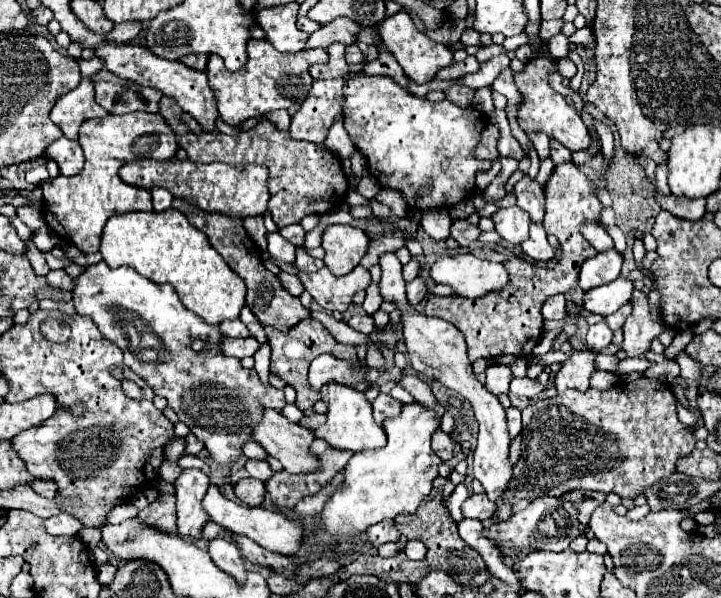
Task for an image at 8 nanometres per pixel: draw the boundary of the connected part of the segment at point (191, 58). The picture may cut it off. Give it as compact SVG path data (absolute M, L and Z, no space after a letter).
M200 53L200 55L186 55L180 59L184 65L192 67L192 69L198 69L198 71L204 71L206 65L208 65L208 55Z

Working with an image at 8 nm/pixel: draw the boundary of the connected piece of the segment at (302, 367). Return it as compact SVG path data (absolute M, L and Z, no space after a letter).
M304 319L304 321L300 321L298 325L290 327L288 331L280 331L280 329L272 327L272 325L266 325L264 331L266 331L268 343L270 343L270 347L272 347L270 373L278 375L286 385L294 387L294 391L298 393L296 405L298 405L302 411L310 409L316 401L321 399L320 392L310 389L308 377L306 377L306 375L308 375L308 365L310 365L312 359L316 359L316 357L322 355L322 353L330 353L330 355L334 355L334 357L346 359L346 361L352 363L352 365L358 365L358 363L360 363L354 345L342 345L342 343L338 343L338 341L326 331L326 327L324 327L322 323L318 323L318 321L314 321L314 319Z

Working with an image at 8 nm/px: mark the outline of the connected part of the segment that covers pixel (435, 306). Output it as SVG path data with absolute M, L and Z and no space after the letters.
M564 161L554 167L550 181L544 185L546 189L546 215L544 227L548 233L556 235L562 245L562 259L552 269L536 267L526 259L514 255L510 249L496 245L496 251L506 255L506 271L508 283L504 289L486 293L478 299L464 299L464 297L440 297L428 295L426 301L426 315L440 317L452 325L456 325L466 343L468 343L468 359L474 363L476 359L494 359L504 353L512 353L516 357L528 357L536 343L542 337L542 305L548 297L558 293L568 293L578 283L578 271L588 257L598 255L598 251L582 237L580 227L584 223L598 223L602 203L596 195L598 187L606 187L606 179L590 179L578 171L576 165Z

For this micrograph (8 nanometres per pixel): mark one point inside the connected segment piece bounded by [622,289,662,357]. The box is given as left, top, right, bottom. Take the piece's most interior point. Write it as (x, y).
(639, 329)

